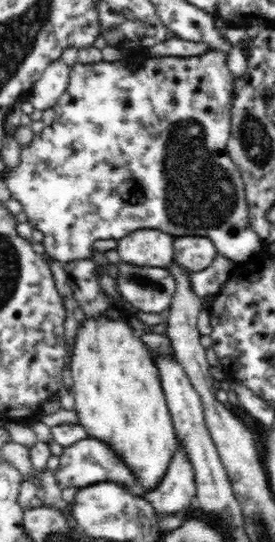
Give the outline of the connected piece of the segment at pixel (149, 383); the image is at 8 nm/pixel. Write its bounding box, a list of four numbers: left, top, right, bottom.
[70,313,179,489]

